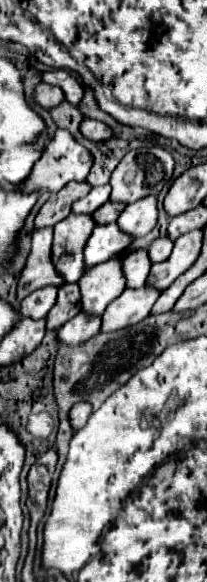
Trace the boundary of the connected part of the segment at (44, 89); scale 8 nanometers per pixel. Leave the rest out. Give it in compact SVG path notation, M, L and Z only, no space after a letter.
M38 84L36 88L34 88L34 100L42 106L42 108L54 108L54 106L58 106L62 100L64 100L64 96L62 96L62 90L58 88L58 86L48 86L48 84Z

